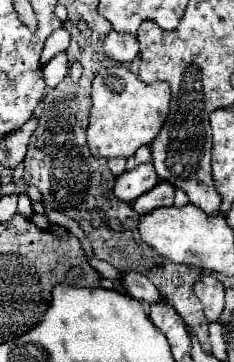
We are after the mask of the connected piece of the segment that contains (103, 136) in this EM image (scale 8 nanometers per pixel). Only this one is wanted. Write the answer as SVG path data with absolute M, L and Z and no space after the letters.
M125 66L103 68L93 80L93 108L87 128L87 144L95 158L131 158L137 148L149 146L169 114L171 88L167 82L145 84Z

